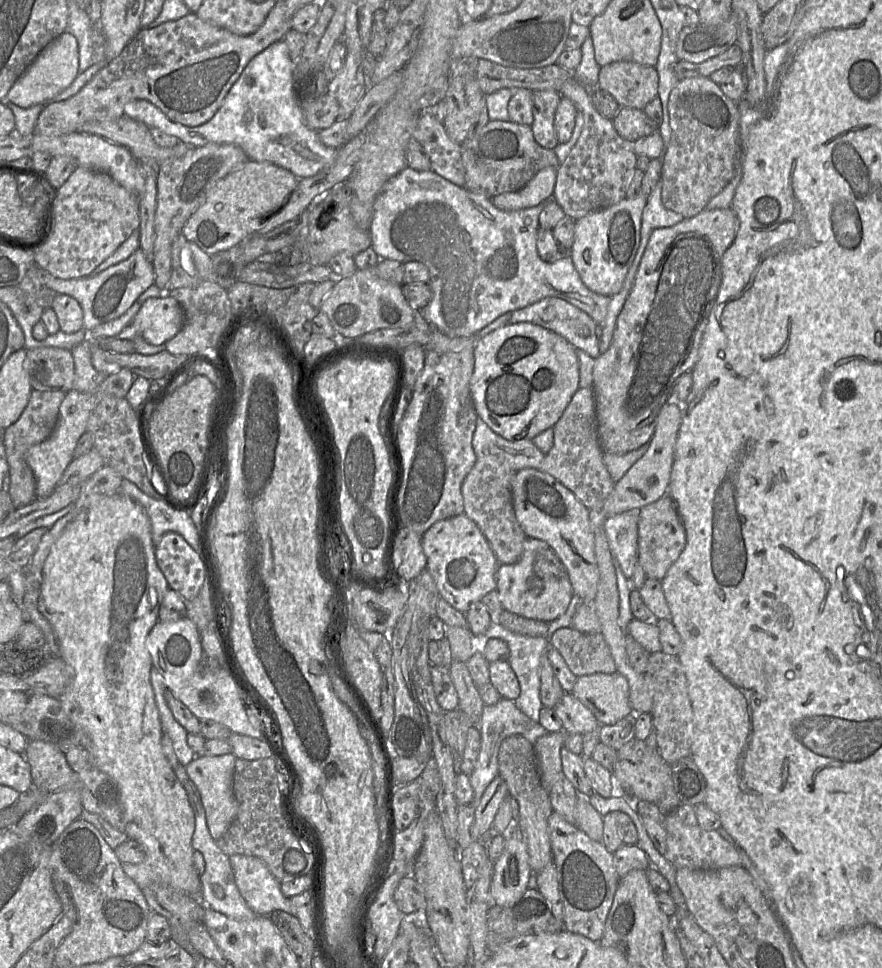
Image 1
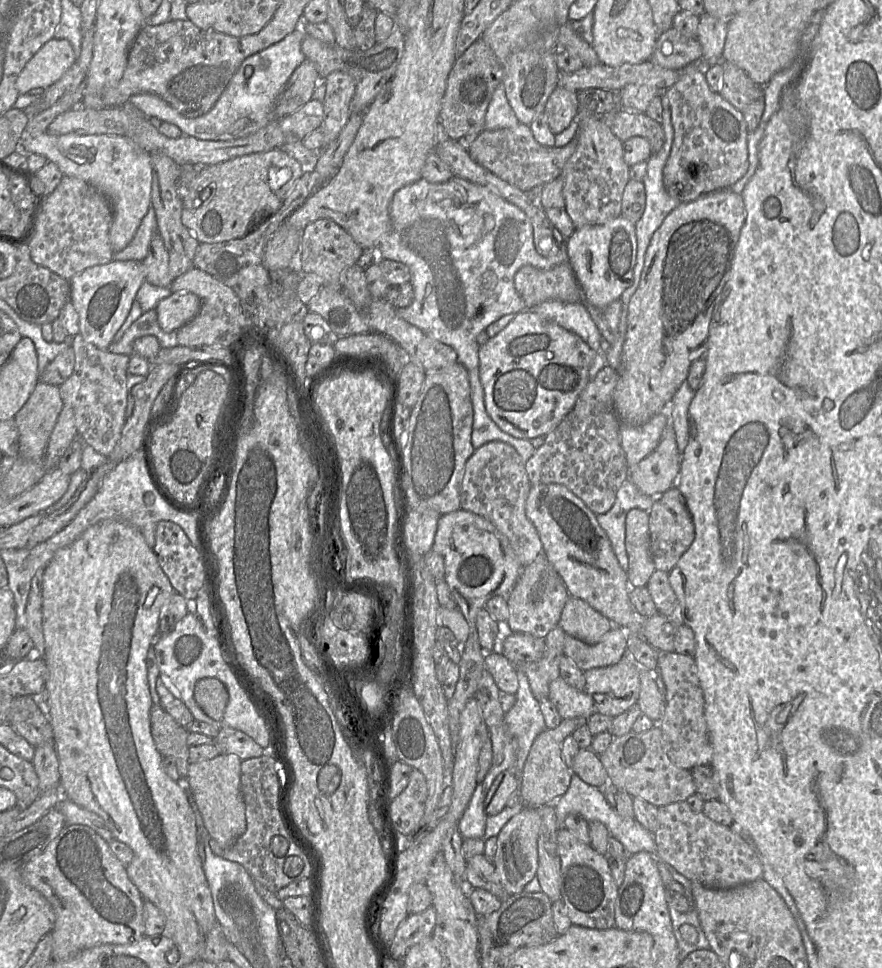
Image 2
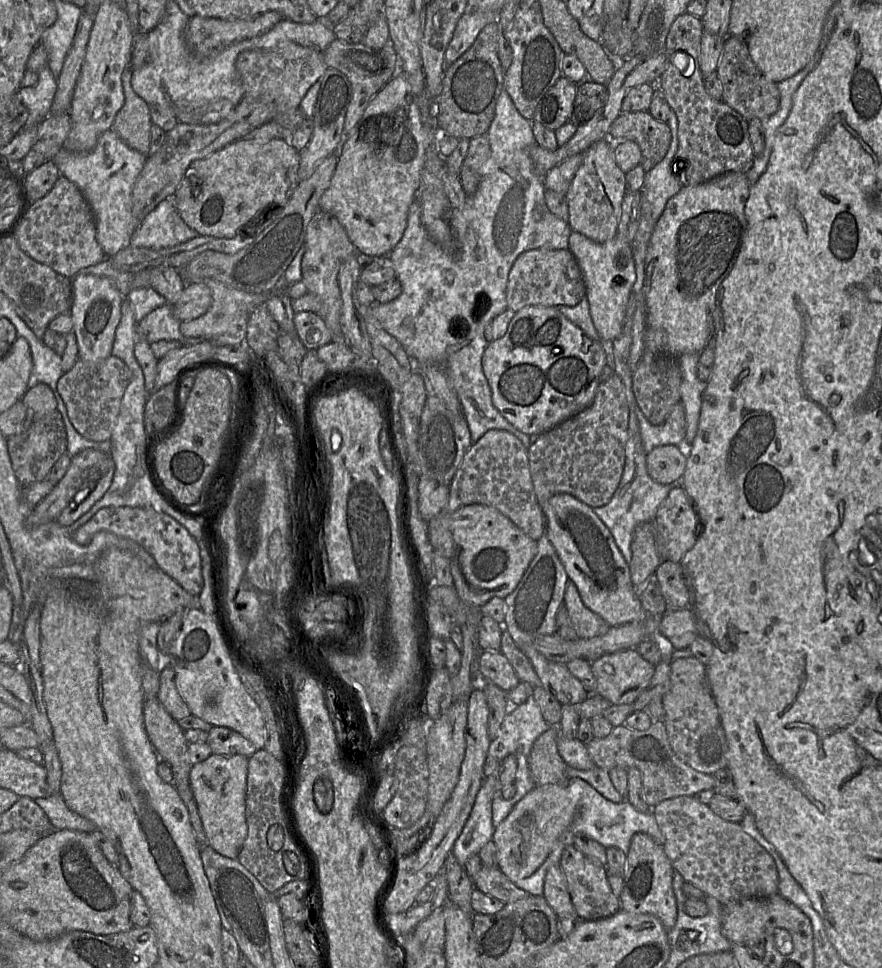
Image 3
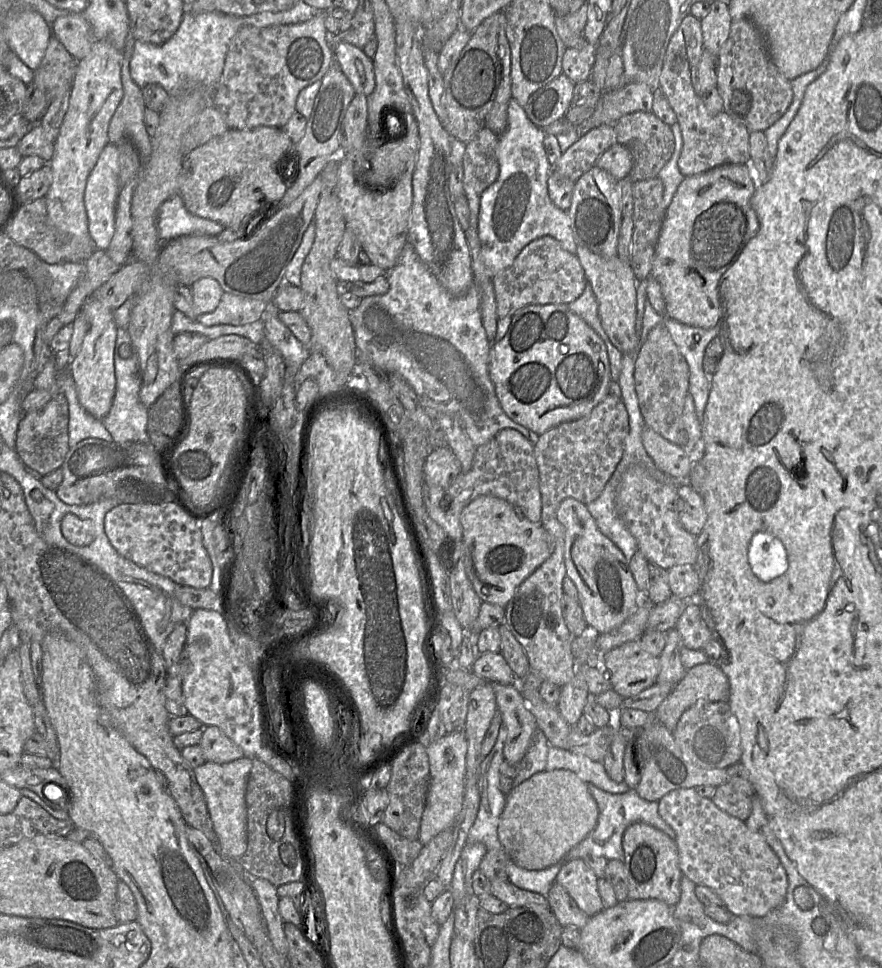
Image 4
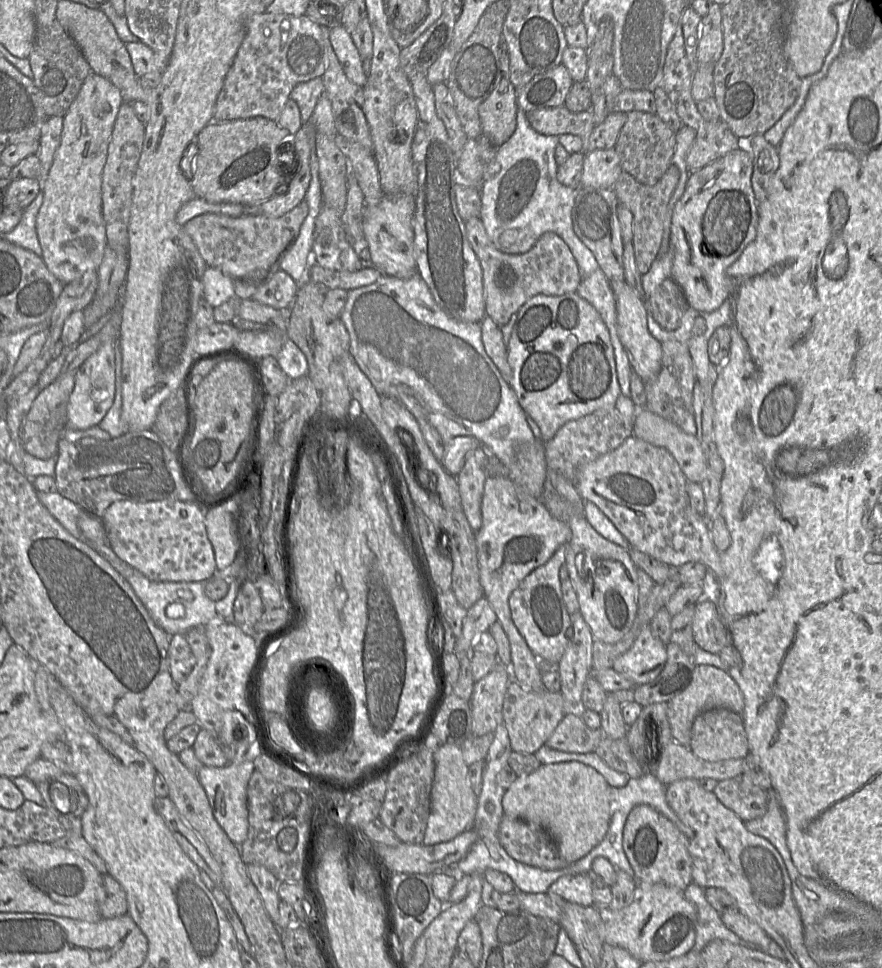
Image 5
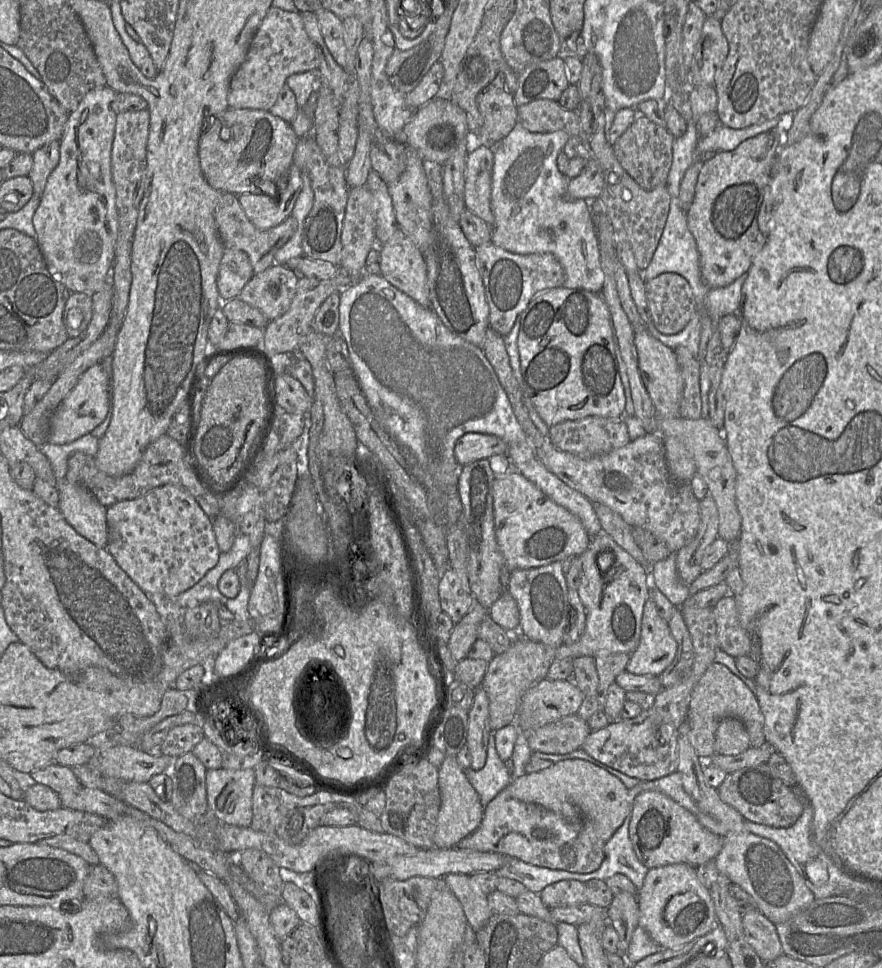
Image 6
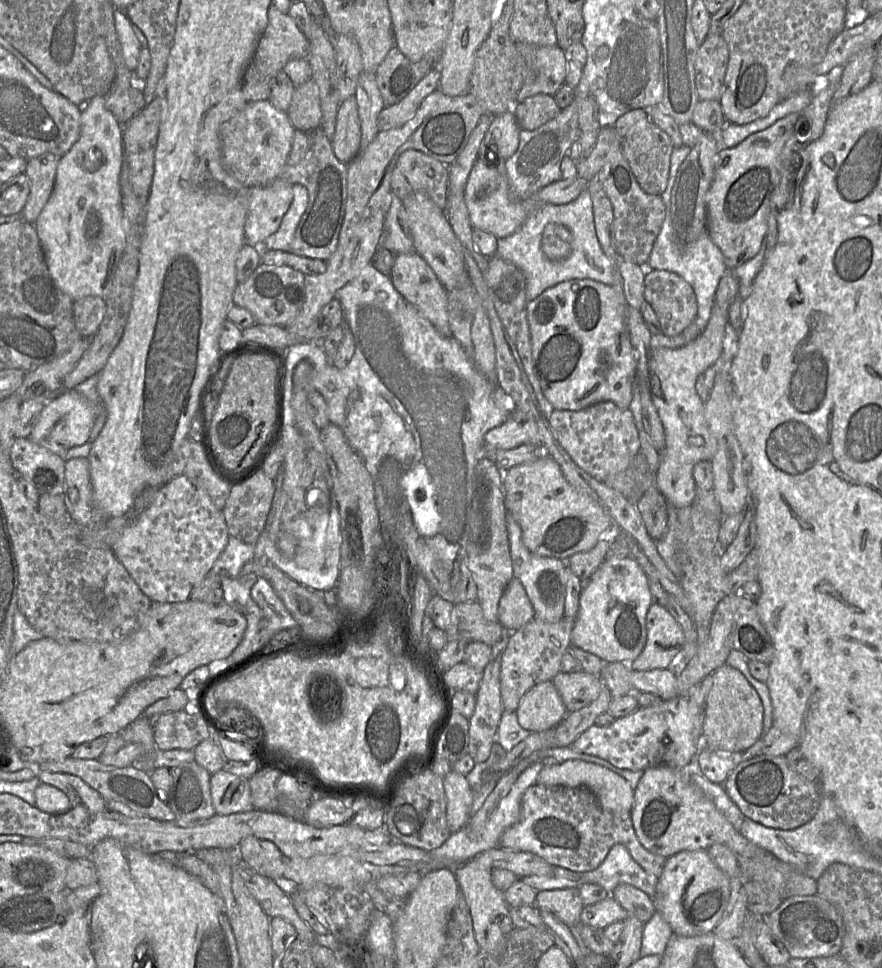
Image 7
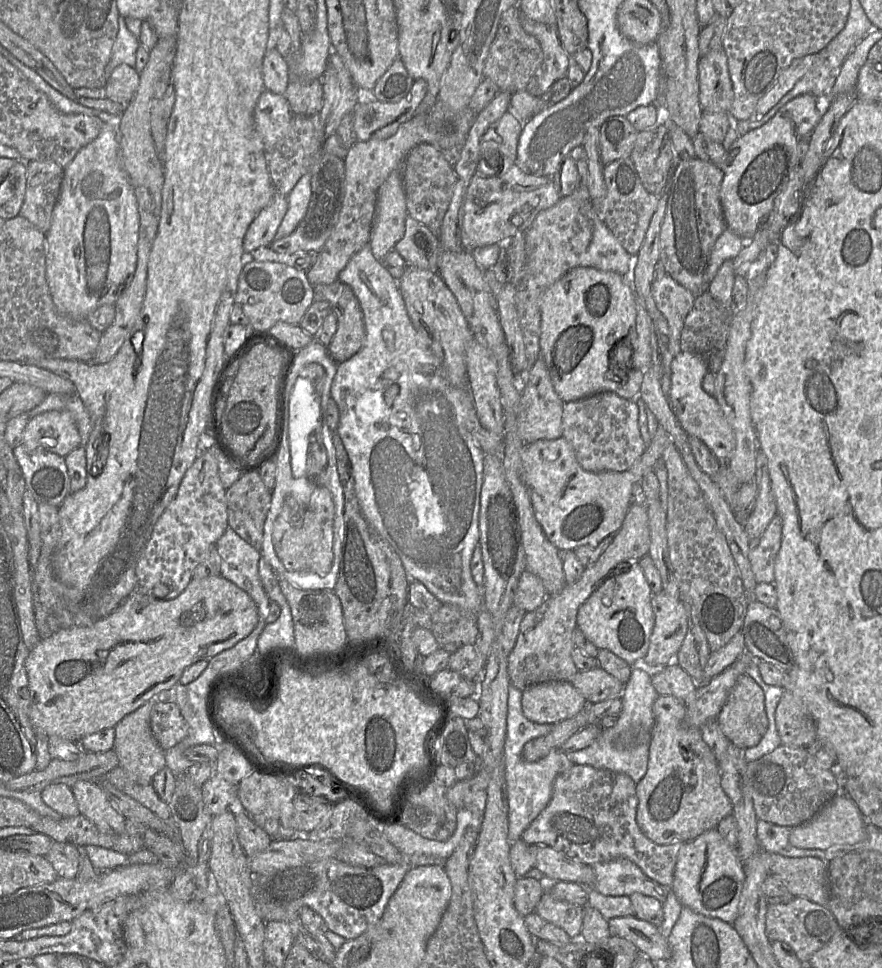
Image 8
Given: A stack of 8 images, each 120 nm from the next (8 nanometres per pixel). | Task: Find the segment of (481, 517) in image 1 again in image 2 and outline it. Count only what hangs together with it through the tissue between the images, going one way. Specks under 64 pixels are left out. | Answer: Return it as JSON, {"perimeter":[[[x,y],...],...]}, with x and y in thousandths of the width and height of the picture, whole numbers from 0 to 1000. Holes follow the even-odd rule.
{"perimeter":[[[567,456],[553,457],[537,466],[528,478],[522,502],[523,526],[549,534],[573,553],[592,585],[616,572],[611,551],[596,531],[602,502],[596,477],[580,461]]]}

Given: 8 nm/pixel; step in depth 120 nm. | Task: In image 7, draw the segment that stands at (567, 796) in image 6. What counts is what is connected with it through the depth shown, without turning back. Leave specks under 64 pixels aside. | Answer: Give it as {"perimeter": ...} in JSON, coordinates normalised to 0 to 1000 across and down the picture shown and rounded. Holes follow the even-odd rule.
{"perimeter":[[[643,785],[627,791],[617,791],[609,809],[618,812],[664,813],[677,823],[683,835],[694,840],[715,840],[719,816],[703,801],[675,788],[660,785]]]}

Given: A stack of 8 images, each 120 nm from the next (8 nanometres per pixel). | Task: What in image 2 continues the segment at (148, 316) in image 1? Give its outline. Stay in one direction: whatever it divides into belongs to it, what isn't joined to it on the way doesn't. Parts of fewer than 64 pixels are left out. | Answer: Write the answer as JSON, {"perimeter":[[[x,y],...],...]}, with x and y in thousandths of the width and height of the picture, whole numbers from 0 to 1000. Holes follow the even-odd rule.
{"perimeter":[[[198,302],[176,317],[178,332],[186,343],[202,342],[227,321],[226,307],[217,302]]]}

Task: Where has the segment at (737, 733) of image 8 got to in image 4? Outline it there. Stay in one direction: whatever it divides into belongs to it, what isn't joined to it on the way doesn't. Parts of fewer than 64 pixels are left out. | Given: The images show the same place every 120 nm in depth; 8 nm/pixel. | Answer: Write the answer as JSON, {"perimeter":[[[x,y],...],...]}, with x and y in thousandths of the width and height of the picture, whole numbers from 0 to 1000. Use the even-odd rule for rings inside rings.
{"perimeter":[[[805,685],[793,686],[778,693],[741,738],[745,745],[762,757],[772,739],[791,724],[825,726],[827,721],[828,706],[820,692]]]}

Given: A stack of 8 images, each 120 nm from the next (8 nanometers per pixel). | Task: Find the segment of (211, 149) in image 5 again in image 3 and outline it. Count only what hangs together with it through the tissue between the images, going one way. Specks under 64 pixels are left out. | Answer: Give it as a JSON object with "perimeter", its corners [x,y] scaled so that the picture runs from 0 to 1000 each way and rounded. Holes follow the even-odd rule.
{"perimeter":[[[273,143],[231,164],[218,167],[195,207],[210,230],[226,243],[264,246],[303,213],[324,211],[339,188],[339,169],[339,157],[328,144]]]}

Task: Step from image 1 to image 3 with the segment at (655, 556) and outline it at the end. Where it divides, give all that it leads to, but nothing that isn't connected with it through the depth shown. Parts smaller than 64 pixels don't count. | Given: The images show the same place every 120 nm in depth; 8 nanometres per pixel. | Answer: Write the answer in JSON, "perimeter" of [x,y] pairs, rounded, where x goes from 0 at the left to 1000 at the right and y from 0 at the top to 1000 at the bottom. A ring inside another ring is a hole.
{"perimeter":[[[763,504],[747,522],[741,545],[744,567],[751,580],[771,581],[795,550],[795,539],[777,505]]]}

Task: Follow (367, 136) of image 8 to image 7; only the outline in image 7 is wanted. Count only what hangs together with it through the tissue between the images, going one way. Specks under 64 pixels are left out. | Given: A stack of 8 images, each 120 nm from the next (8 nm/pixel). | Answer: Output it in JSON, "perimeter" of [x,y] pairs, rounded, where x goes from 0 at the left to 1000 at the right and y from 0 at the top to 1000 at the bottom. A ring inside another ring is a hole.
{"perimeter":[[[493,67],[452,105],[435,110],[429,120],[430,135],[457,130],[465,124],[481,102],[498,91],[500,75]]]}

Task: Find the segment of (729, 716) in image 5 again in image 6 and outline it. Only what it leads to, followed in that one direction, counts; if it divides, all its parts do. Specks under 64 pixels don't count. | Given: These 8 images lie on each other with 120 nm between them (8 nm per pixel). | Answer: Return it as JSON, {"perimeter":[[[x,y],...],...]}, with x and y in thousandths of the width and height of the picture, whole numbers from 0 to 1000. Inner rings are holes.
{"perimeter":[[[823,741],[815,746],[811,757],[811,780],[837,780],[849,772],[851,772],[849,758],[840,744]]]}

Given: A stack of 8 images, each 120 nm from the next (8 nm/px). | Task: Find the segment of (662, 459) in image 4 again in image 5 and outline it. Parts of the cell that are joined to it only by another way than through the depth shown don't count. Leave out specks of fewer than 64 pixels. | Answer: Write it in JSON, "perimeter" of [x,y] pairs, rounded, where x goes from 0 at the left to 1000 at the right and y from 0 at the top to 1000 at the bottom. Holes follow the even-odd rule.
{"perimeter":[[[724,423],[718,435],[718,449],[755,464],[768,476],[781,498],[794,499],[800,492],[802,478],[795,457],[769,440],[734,423]]]}

